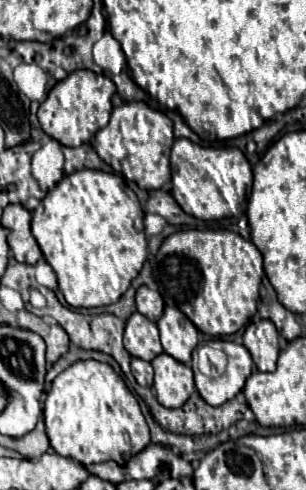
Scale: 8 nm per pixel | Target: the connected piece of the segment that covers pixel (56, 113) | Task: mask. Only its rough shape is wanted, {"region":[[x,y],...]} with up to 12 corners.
{"region":[[74,70],[38,108],[42,130],[76,148],[108,124],[114,82]]}

